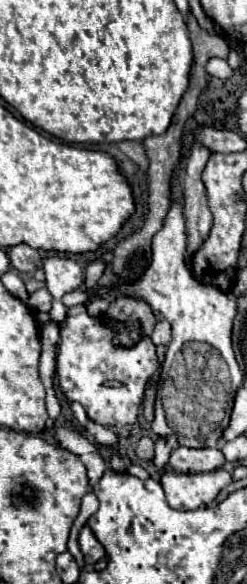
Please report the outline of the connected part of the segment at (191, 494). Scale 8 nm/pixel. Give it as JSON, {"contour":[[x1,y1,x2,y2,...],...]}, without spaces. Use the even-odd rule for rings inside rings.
{"contour":[[165,470,161,474,167,504,175,510,197,510,199,506,213,502,231,480,231,474,225,470,207,474,177,474,173,470]]}

